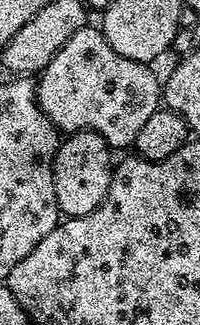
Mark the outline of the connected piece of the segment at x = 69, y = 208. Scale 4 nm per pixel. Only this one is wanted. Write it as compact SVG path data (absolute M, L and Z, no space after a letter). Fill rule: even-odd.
M76 131L59 142L54 158L54 188L58 210L63 216L75 219L92 213L104 201L112 174L112 149L95 131Z

